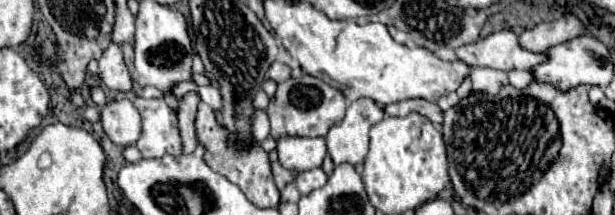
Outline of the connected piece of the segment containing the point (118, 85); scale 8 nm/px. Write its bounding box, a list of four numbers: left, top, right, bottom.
[99,44,131,92]

